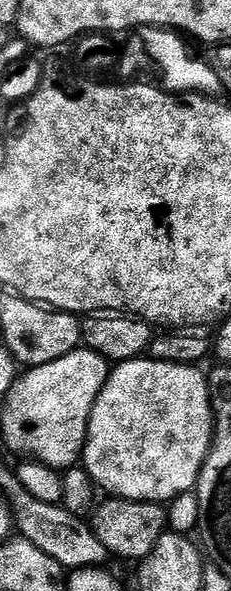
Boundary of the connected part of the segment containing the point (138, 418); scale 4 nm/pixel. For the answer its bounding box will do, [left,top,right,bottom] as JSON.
[81,357,215,505]

